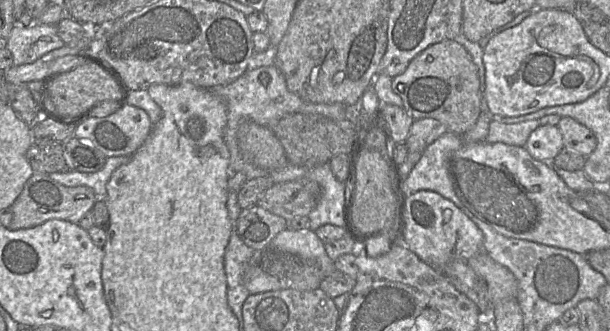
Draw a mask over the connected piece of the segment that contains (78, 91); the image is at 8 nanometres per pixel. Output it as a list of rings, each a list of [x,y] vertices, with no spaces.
[[[82,63],[75,69],[61,73],[49,85],[48,107],[61,115],[78,117],[92,110],[122,100],[123,88],[110,72],[94,63]]]

